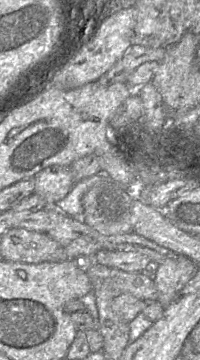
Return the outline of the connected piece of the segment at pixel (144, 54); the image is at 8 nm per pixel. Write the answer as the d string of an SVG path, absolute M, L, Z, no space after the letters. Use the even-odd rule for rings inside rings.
M132 45L123 56L96 82L102 86L110 86L114 83L126 82L141 64L149 61L161 62L166 55L167 48L146 47L142 45Z

